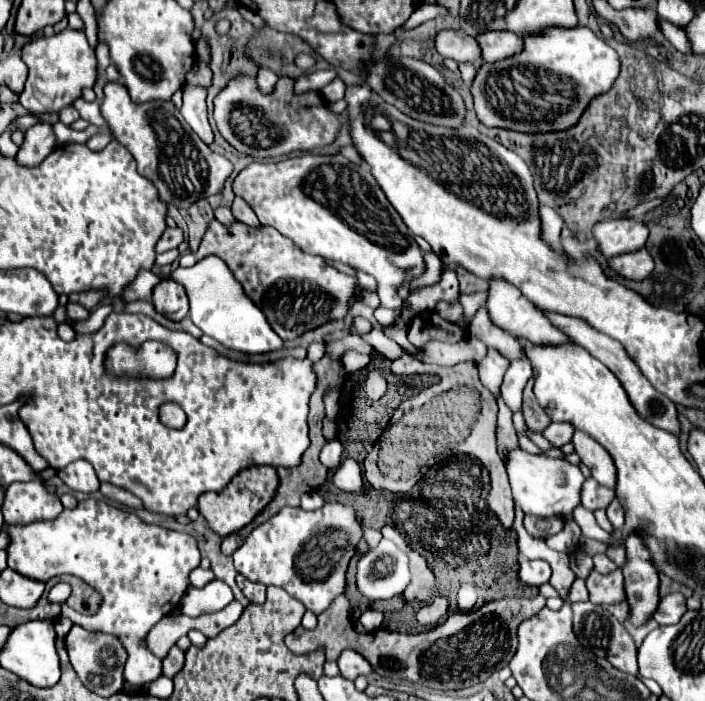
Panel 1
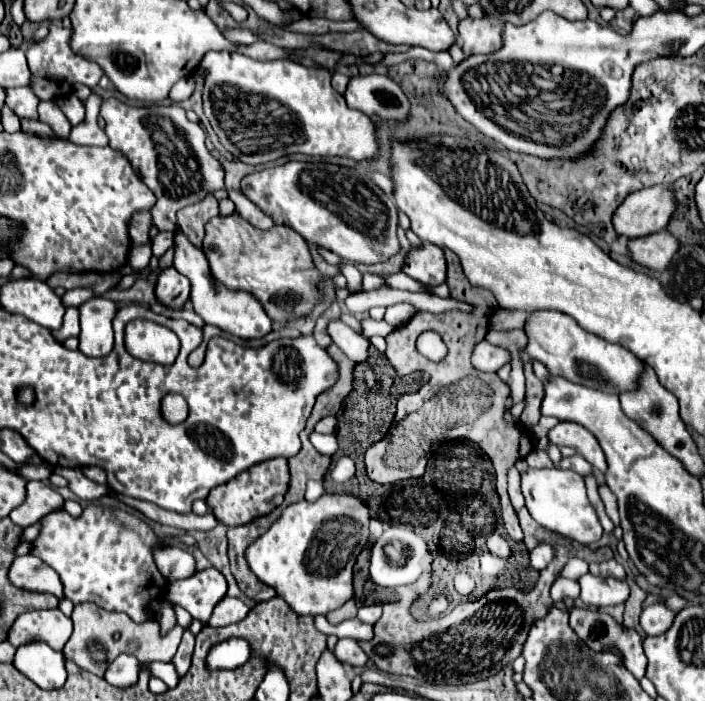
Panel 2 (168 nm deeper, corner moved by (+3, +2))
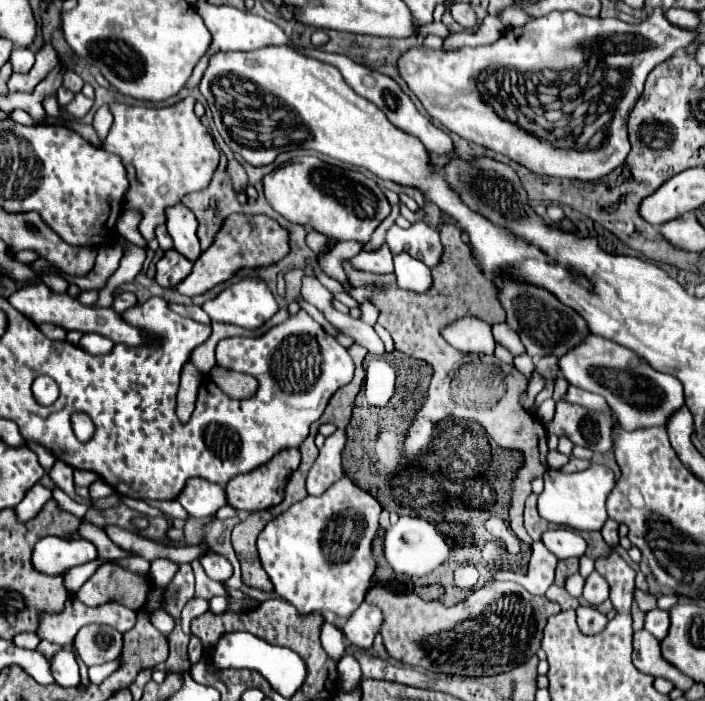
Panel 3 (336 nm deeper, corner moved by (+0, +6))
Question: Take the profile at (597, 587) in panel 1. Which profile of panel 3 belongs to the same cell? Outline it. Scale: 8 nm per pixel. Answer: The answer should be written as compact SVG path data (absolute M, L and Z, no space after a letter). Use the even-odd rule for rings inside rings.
M592 571L592 573L588 575L588 579L586 579L582 599L584 599L588 605L600 605L600 603L604 603L604 601L608 599L608 593L610 593L608 581L606 581L600 573Z

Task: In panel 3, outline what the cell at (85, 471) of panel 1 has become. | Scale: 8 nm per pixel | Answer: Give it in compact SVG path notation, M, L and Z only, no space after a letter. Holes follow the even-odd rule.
M96 479L96 481L94 481L94 483L92 483L88 489L90 489L90 497L92 497L92 499L110 497L112 493L116 493L116 491L114 491L114 489L112 489L108 483L104 483L102 479Z

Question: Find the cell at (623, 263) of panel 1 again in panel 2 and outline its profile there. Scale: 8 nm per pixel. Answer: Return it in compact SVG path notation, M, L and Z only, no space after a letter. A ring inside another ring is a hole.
M659 231L647 237L637 237L629 241L629 251L633 261L655 269L655 271L663 271L669 261L673 259L673 255L679 251L679 241L677 237L673 237L669 231Z

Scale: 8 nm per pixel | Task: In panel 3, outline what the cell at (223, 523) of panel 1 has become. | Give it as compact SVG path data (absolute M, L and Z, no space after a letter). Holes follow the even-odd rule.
M284 449L272 461L260 465L260 469L254 469L252 473L246 475L236 475L232 481L226 485L226 497L228 505L234 507L236 511L260 511L260 509L270 509L278 505L284 497L284 487L288 483L288 477L298 469L300 465L300 451L298 449Z

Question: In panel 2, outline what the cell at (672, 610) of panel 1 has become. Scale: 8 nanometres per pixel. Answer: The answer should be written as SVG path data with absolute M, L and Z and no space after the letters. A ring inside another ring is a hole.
M657 603L657 605L647 607L641 613L641 627L649 637L653 637L653 635L665 633L669 629L669 625L673 623L673 617L675 617L675 613L671 609L667 609L663 603Z

